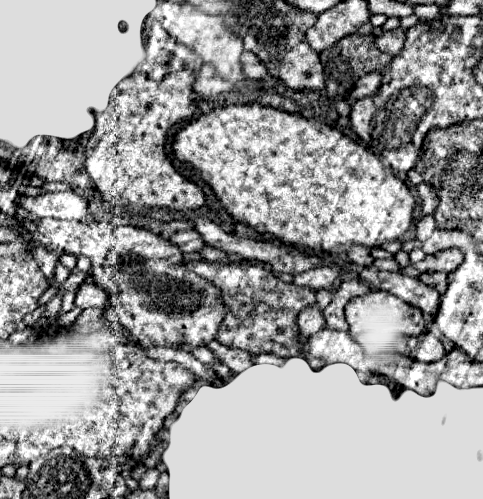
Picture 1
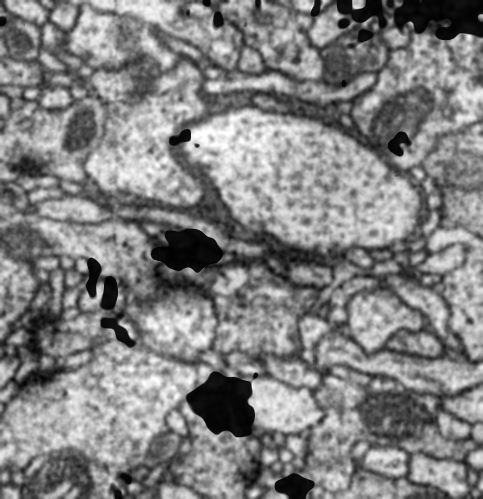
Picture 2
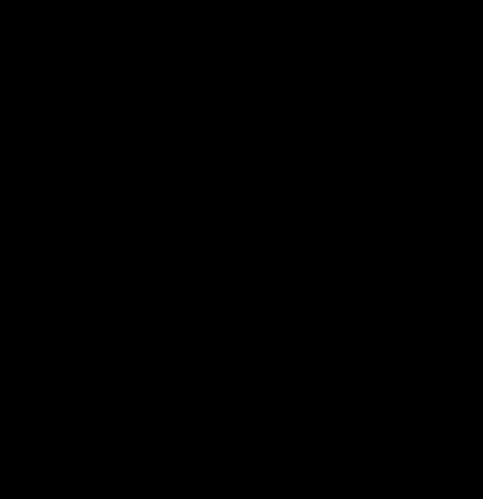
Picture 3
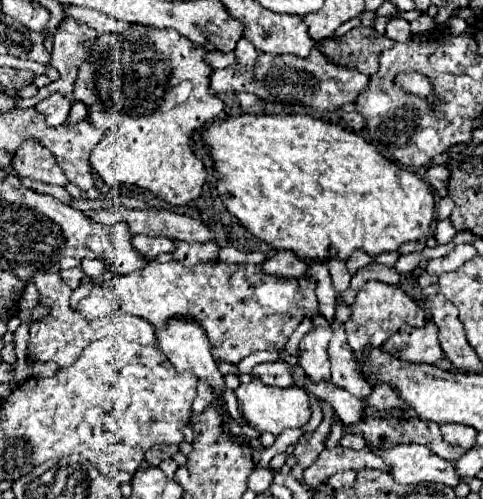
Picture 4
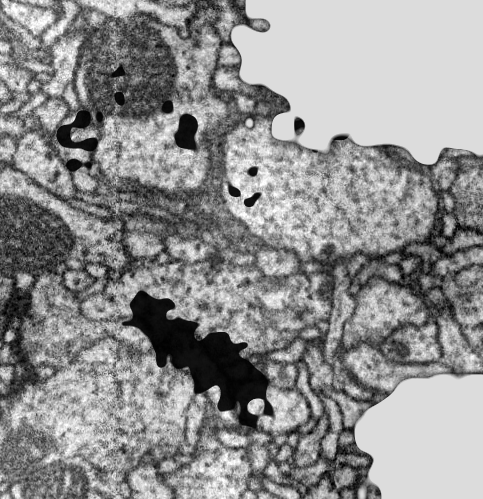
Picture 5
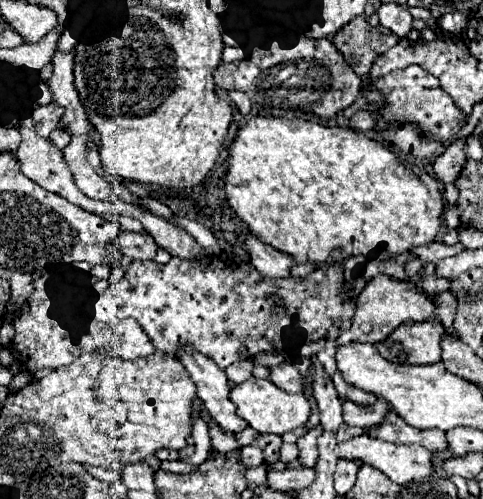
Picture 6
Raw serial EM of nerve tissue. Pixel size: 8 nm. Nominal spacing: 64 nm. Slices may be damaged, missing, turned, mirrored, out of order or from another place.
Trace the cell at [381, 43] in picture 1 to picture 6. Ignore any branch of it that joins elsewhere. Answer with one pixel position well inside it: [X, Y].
[399, 19]

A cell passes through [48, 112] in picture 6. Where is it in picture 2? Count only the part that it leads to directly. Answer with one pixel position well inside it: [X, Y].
[57, 98]

